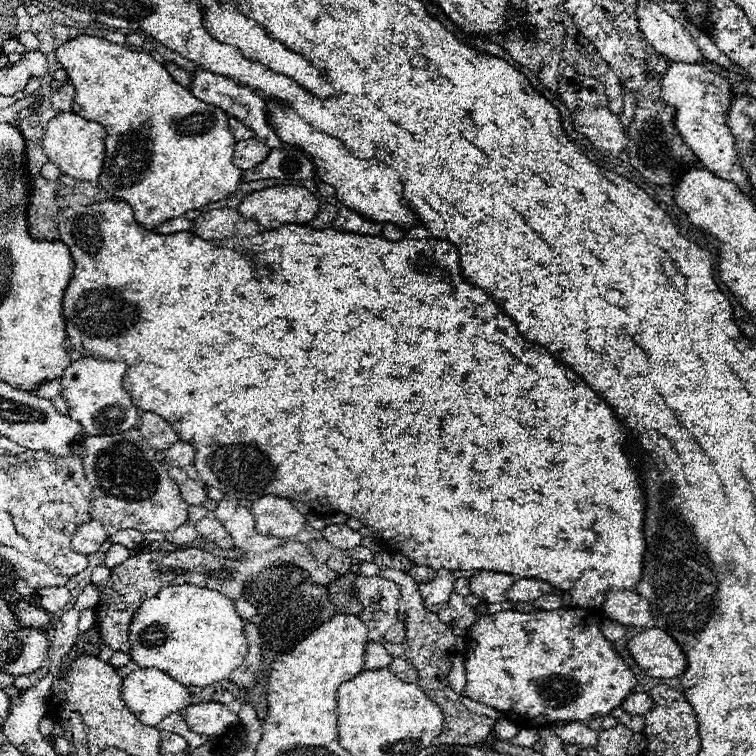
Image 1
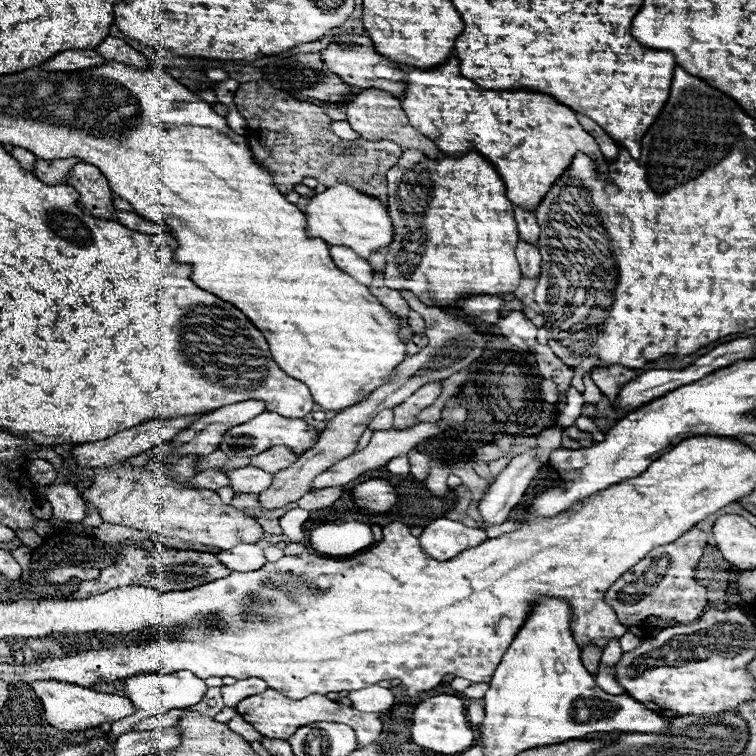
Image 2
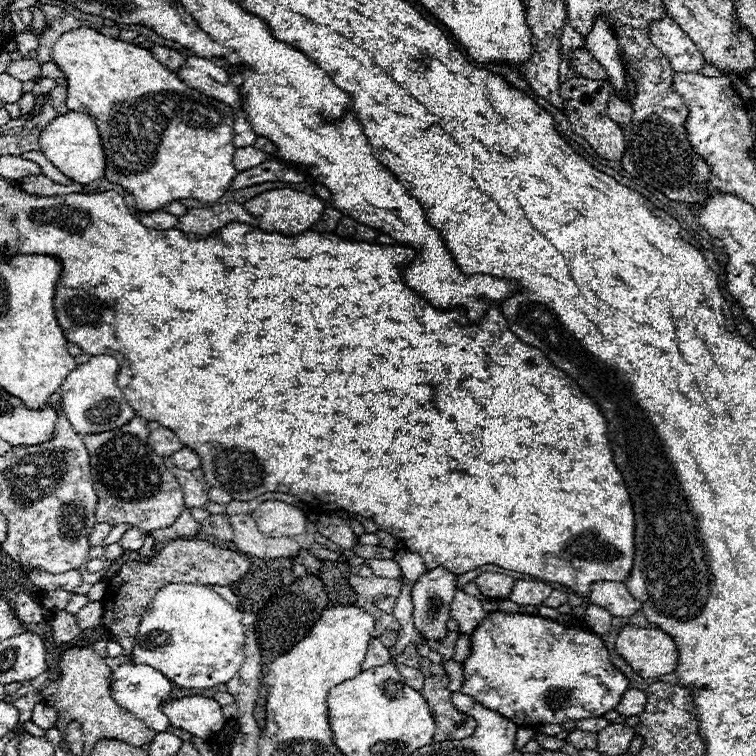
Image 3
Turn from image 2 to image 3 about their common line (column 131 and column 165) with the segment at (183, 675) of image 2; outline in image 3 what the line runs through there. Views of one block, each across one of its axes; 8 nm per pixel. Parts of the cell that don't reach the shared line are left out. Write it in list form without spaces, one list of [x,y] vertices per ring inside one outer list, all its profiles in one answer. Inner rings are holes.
[[[122,664],[116,670],[112,670],[112,674],[110,674],[110,694],[112,694],[112,698],[122,708],[134,712],[134,716],[138,716],[138,720],[148,724],[148,728],[154,730],[156,734],[166,732],[168,726],[170,726],[168,716],[164,716],[162,710],[160,710],[160,704],[164,700],[170,700],[170,690],[172,690],[172,682],[162,672],[158,672],[156,668],[146,666],[146,664]]]

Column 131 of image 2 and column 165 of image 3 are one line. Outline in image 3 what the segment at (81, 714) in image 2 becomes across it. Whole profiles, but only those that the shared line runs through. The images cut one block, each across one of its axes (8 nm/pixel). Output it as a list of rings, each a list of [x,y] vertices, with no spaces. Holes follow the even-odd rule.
[[[186,696],[180,700],[164,702],[160,708],[172,726],[182,728],[198,738],[208,738],[210,734],[222,730],[226,718],[222,708],[212,698],[204,696]]]

